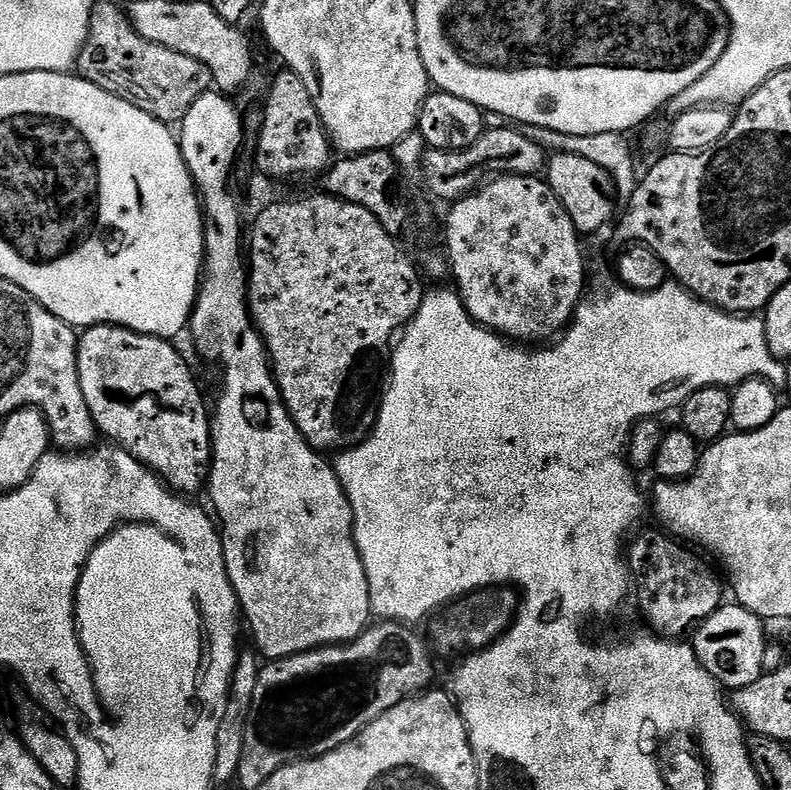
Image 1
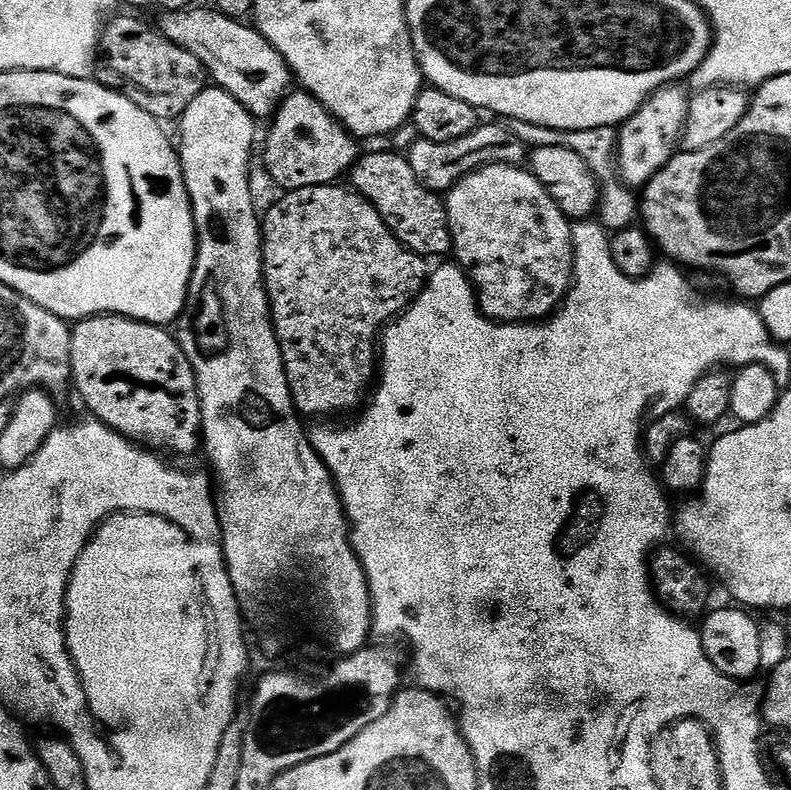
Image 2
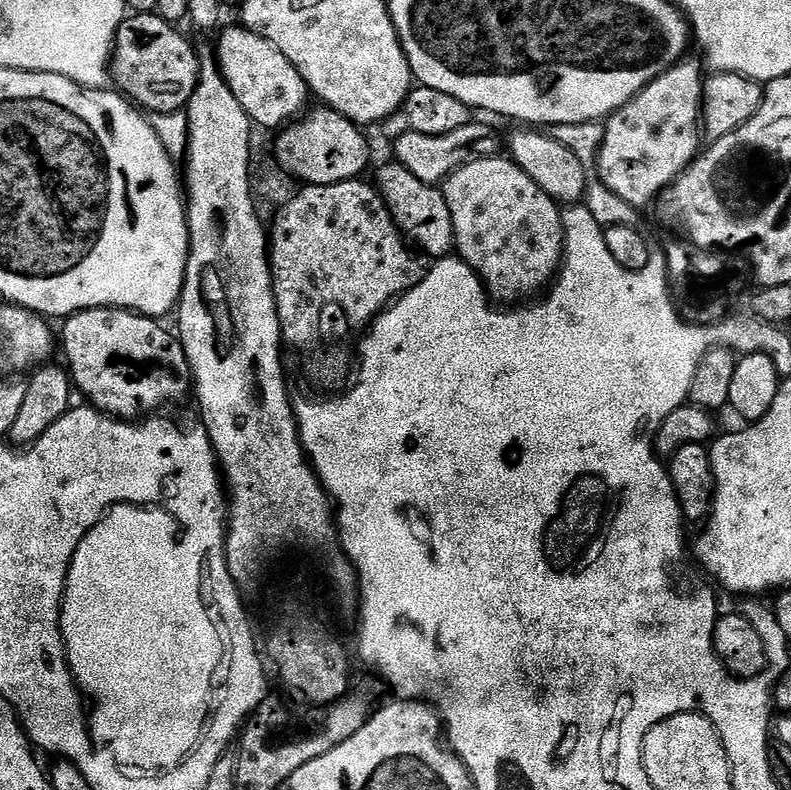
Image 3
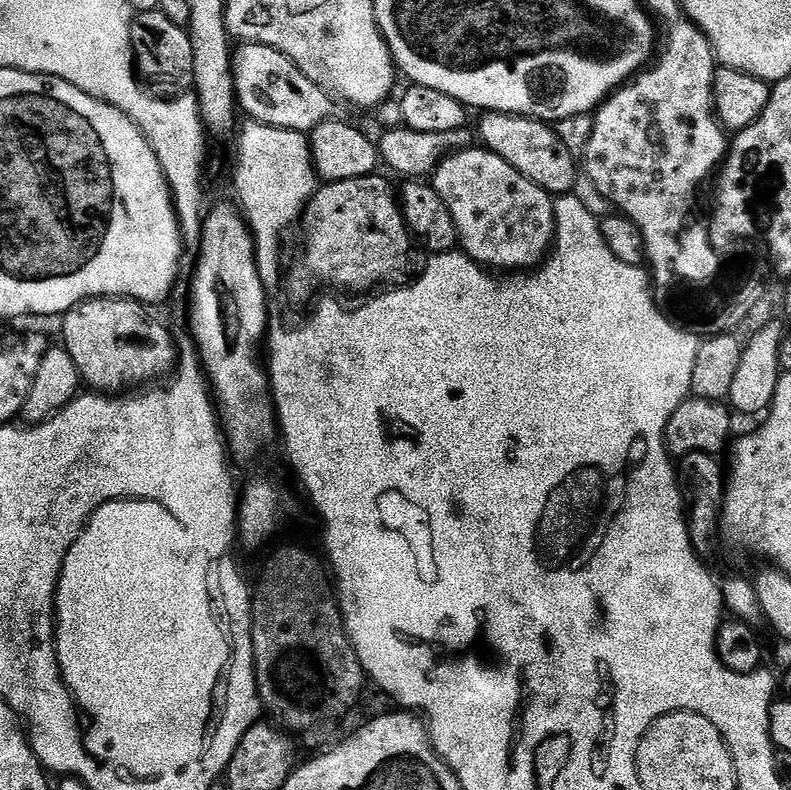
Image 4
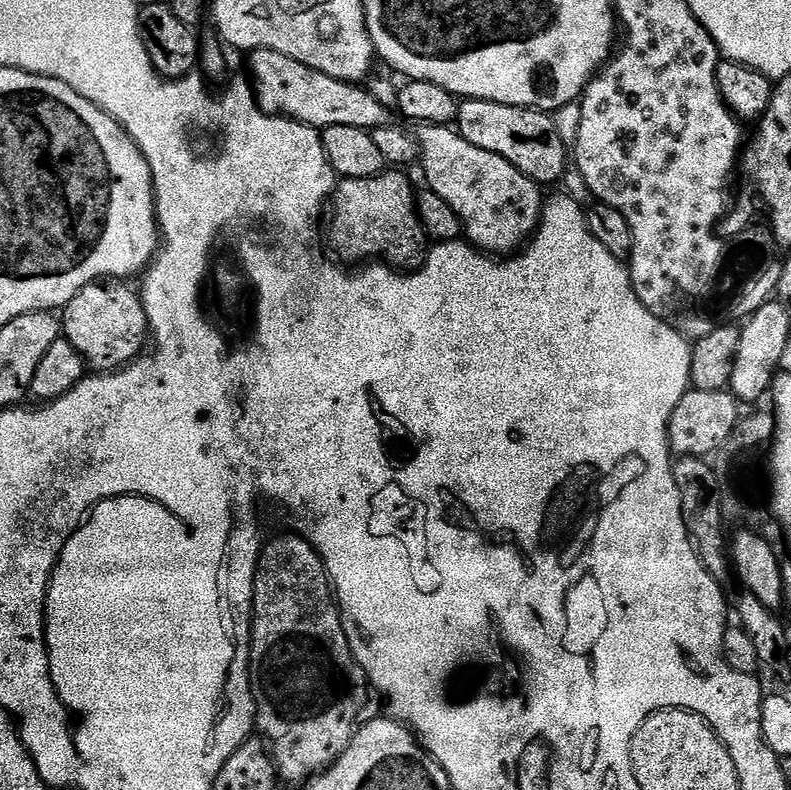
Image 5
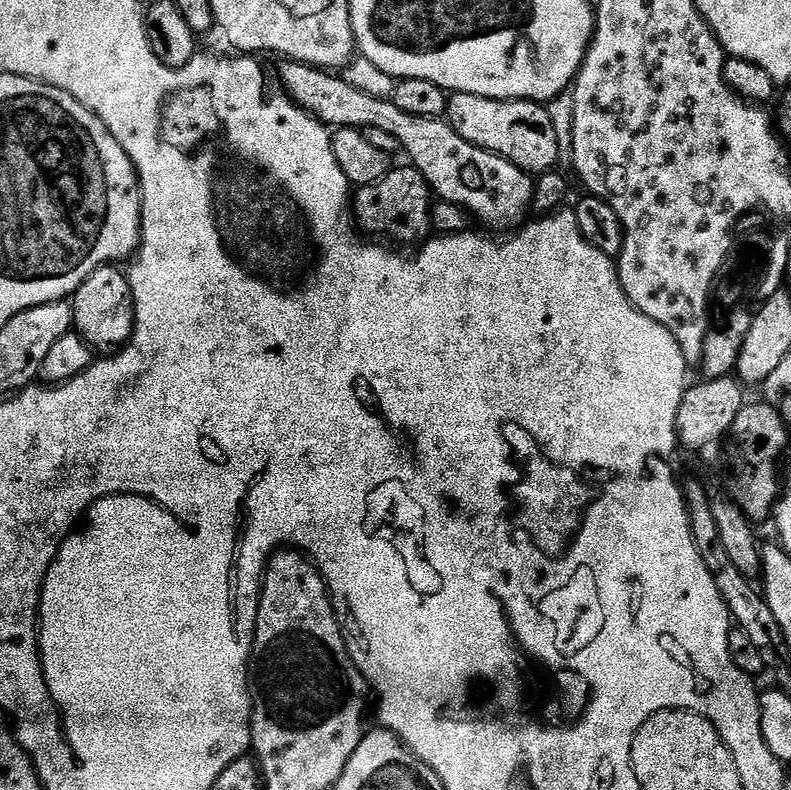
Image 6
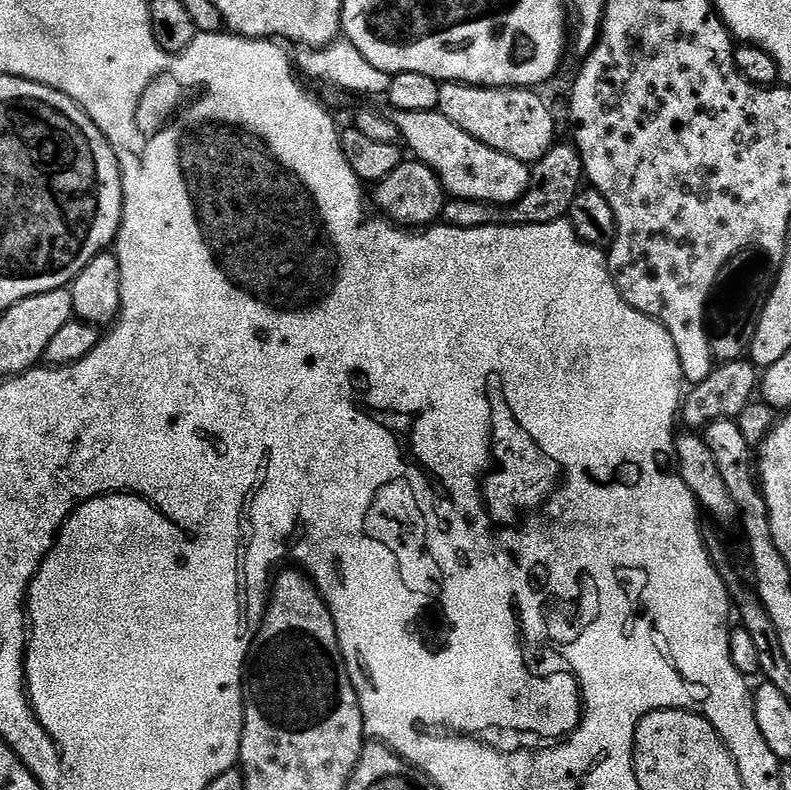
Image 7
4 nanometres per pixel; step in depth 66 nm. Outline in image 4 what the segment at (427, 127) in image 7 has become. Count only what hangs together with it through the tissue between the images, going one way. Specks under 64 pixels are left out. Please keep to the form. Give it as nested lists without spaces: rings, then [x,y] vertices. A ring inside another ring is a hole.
[[[241,43],[235,49],[232,58],[232,73],[234,74],[239,111],[243,115],[245,112],[249,121],[275,128],[288,128],[292,132],[311,134],[325,120],[331,120],[337,115],[338,104],[333,96],[319,88],[314,82],[310,82],[310,78],[306,78],[306,74],[302,74],[302,70],[298,70],[298,66],[294,66],[294,62],[290,62],[290,58],[286,58],[286,54],[282,54],[270,46]],[[471,146],[448,154],[430,176],[433,190],[446,202],[450,218],[458,230],[459,251],[468,256],[485,270],[508,268],[504,270],[532,270],[547,257],[552,241],[556,239],[556,215],[554,200],[547,190],[530,182],[510,162],[498,158],[498,154],[489,152],[483,146]]]

